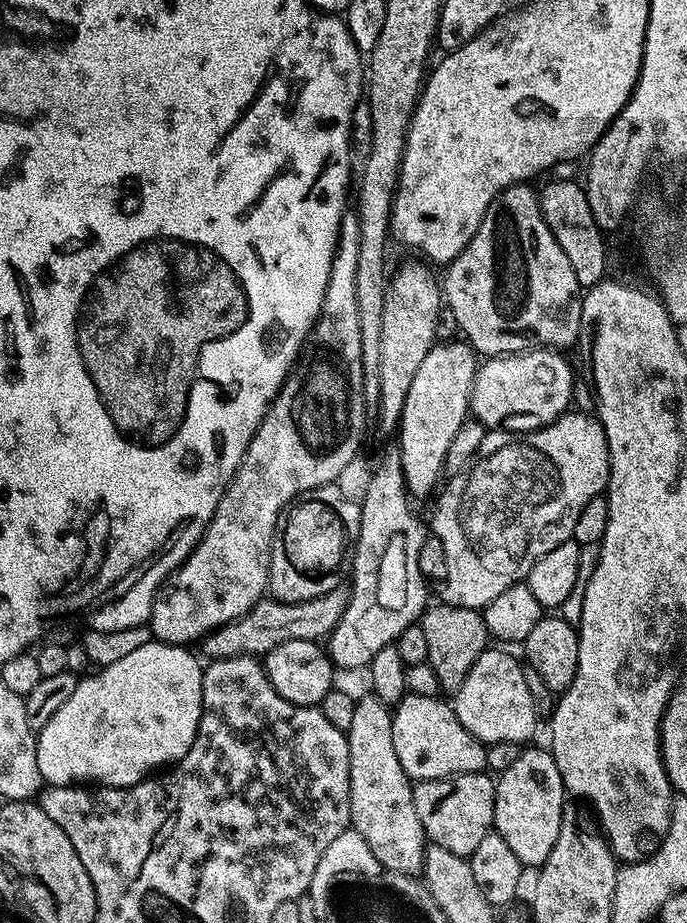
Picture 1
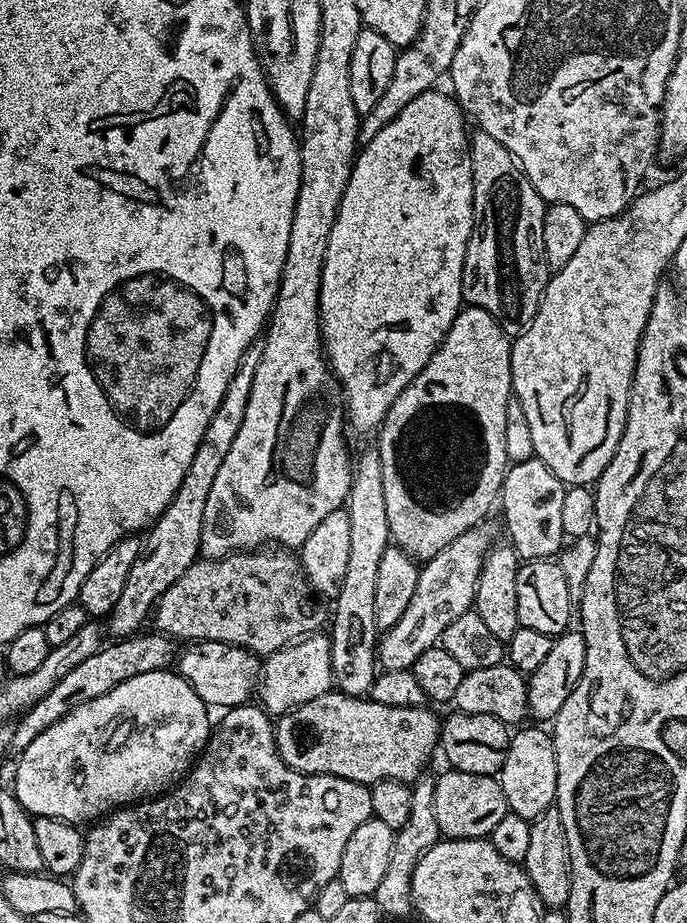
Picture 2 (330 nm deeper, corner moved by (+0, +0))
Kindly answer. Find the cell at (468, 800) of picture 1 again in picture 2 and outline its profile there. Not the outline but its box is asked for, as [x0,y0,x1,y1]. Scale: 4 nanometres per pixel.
[434,770,510,840]

